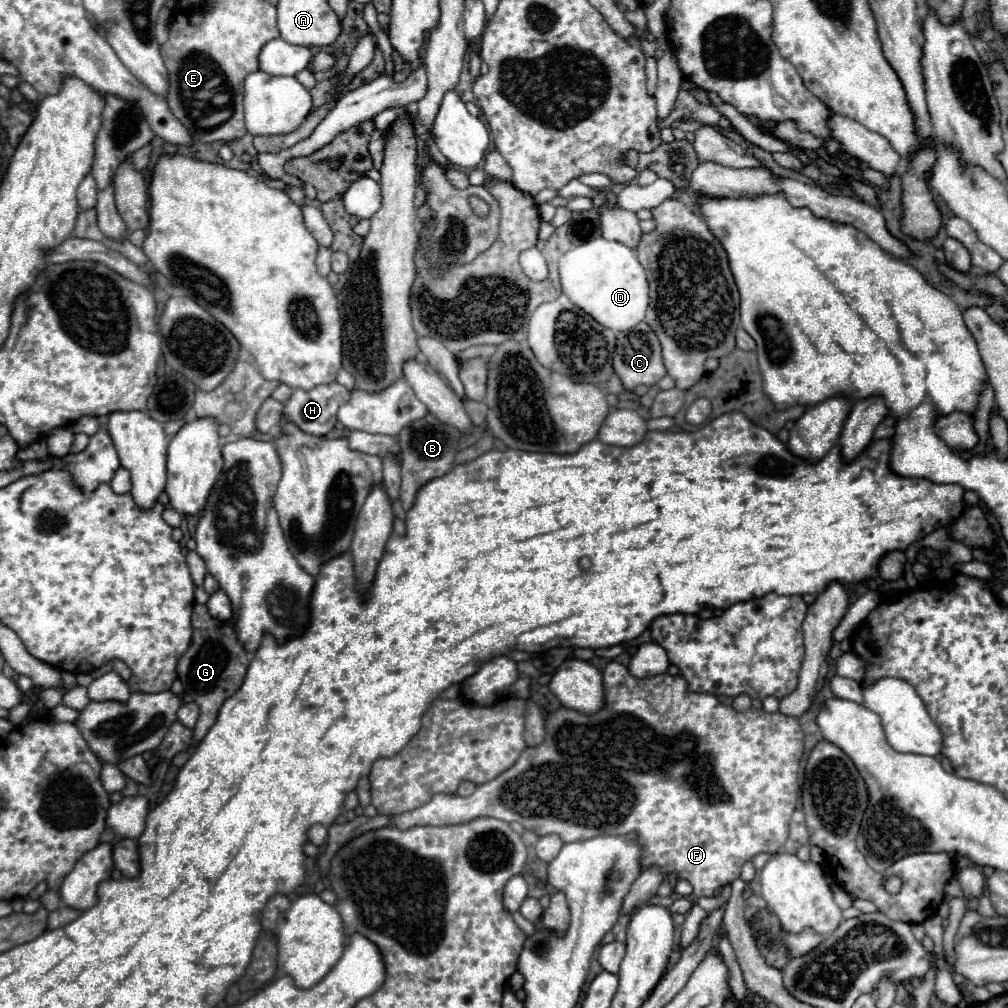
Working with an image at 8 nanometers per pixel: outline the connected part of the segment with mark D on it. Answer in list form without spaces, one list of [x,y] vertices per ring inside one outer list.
[[[604,238],[588,240],[568,250],[560,258],[558,270],[562,292],[604,328],[622,332],[644,320],[648,308],[648,280],[632,248]]]

